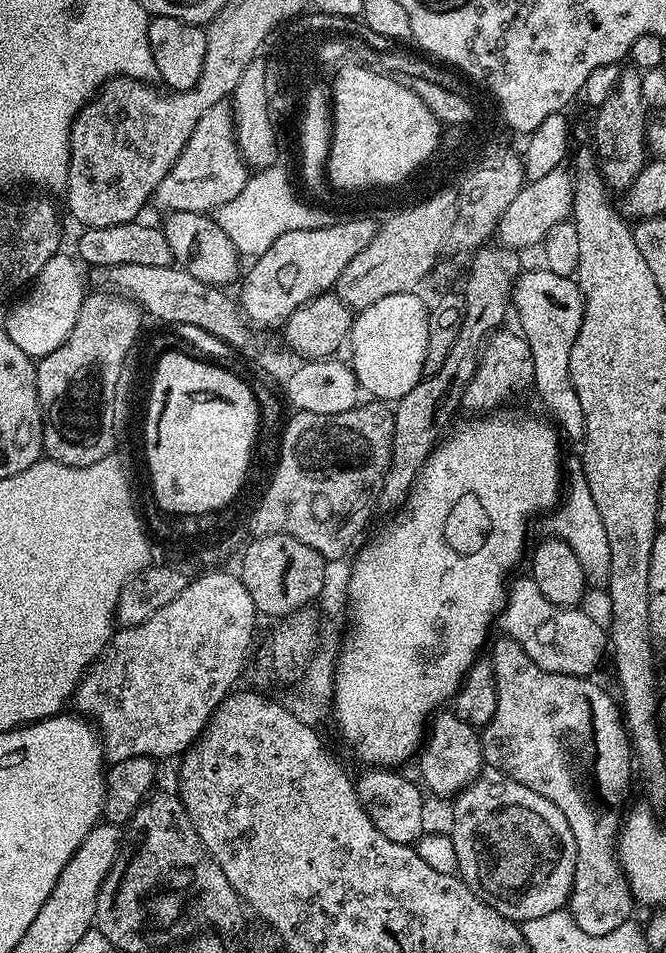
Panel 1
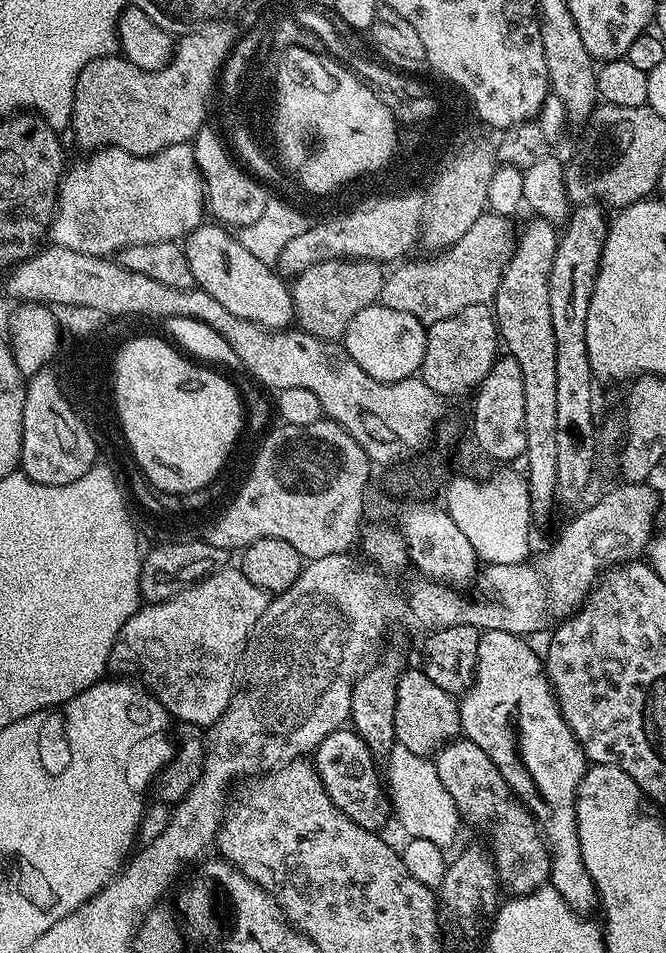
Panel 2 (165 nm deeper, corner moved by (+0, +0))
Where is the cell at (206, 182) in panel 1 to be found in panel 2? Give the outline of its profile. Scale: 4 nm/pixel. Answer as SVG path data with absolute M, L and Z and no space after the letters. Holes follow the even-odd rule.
M191 143L175 144L166 150L156 152L152 156L135 156L121 148L98 148L95 149L85 160L80 160L77 164L69 163L63 178L60 179L60 193L56 196L56 213L52 219L50 229L50 240L57 248L66 250L78 250L82 254L90 254L101 258L111 257L118 254L121 249L134 244L145 244L146 242L177 242L183 241L189 232L195 230L206 216L206 197L204 195L204 179L200 177L200 171L194 158L194 150Z

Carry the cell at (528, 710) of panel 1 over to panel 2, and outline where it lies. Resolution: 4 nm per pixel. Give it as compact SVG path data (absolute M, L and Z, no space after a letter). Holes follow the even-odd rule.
M484 630L478 642L478 660L476 662L476 679L471 688L459 697L460 731L474 746L482 746L498 766L502 778L518 797L521 804L531 812L541 833L548 842L552 854L551 887L562 894L566 906L577 914L597 911L598 897L596 887L582 862L582 850L576 833L576 791L584 776L586 757L580 749L580 743L574 738L570 726L560 713L556 695L545 675L541 657L527 644L524 636L515 636L506 630Z

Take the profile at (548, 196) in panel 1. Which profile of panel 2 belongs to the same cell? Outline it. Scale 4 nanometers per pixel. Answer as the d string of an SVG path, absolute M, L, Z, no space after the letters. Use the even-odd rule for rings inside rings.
M485 210L478 222L458 238L451 248L441 251L437 260L416 260L413 264L400 262L393 272L384 277L379 303L391 310L405 311L418 318L425 326L442 322L450 314L458 314L466 306L491 305L502 282L504 268L512 257L514 228L507 215Z

